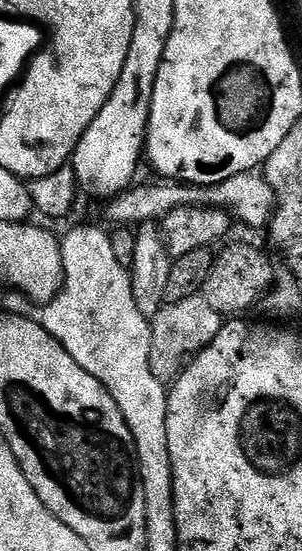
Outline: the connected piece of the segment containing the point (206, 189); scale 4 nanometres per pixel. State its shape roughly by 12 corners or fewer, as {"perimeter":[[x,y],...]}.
{"perimeter":[[259,173],[213,186],[136,184],[108,200],[115,225],[162,220],[181,206],[223,208],[251,227],[276,210]]}

